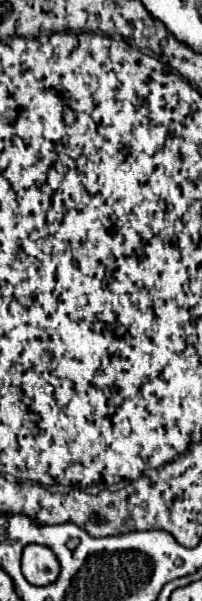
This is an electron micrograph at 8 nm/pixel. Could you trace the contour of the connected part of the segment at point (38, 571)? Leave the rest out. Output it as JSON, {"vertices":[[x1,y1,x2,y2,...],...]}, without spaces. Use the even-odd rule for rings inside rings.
{"vertices":[[30,543,22,551,22,575,32,585,48,585,58,579,60,563,48,547]]}

